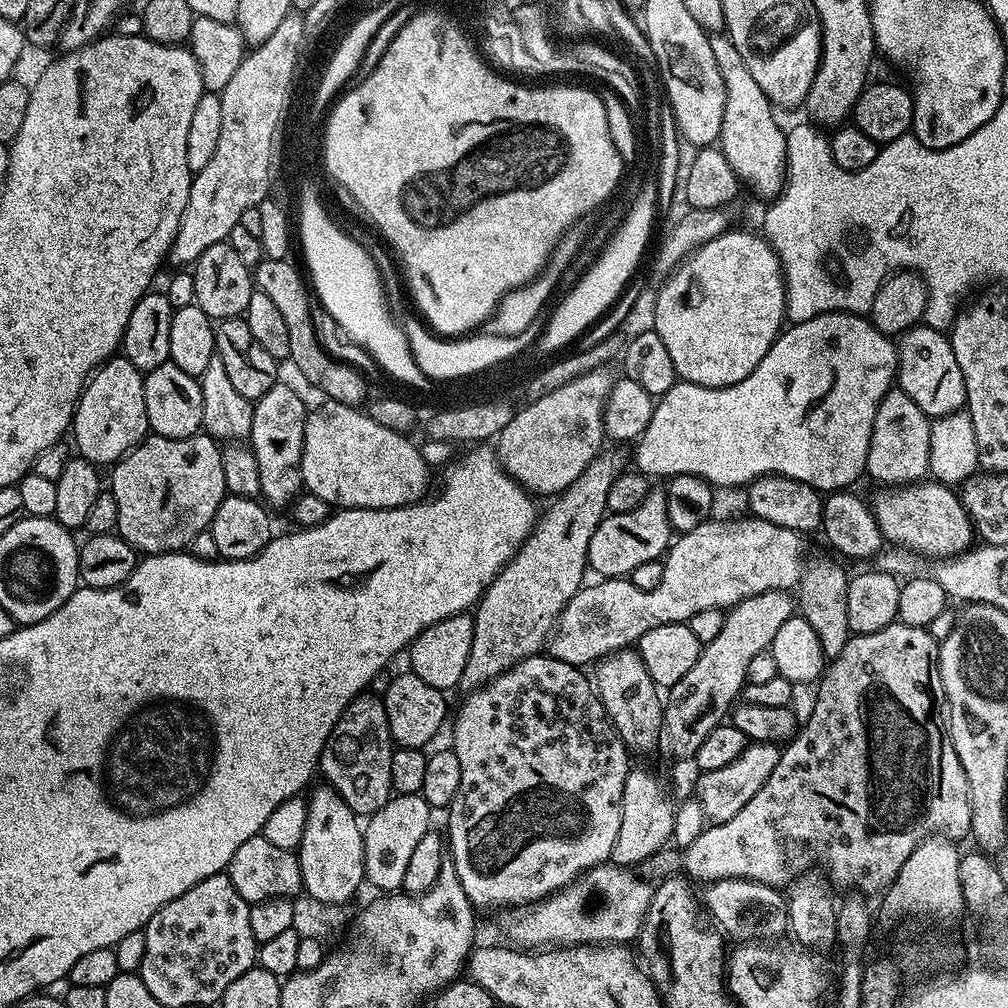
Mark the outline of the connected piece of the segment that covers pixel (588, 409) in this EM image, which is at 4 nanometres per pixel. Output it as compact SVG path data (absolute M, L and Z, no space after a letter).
M599 368L566 382L566 386L558 386L546 398L525 403L521 412L513 411L510 422L494 441L500 465L537 497L552 498L566 491L605 447L604 402L612 393L613 383L614 376Z

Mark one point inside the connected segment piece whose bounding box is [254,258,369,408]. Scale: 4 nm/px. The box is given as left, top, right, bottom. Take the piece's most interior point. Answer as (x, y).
(280, 280)

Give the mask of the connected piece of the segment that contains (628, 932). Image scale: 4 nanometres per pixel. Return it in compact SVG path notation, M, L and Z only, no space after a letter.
M605 862L594 866L589 872L584 872L581 876L575 880L575 882L568 884L565 888L559 888L558 891L549 896L546 900L537 900L534 904L525 904L517 907L515 910L509 911L508 916L504 920L504 932L509 936L511 943L520 950L544 950L552 946L624 946L629 942L635 941L640 934L640 928L644 924L644 915L648 912L648 907L652 901L652 894L654 891L653 885L649 881L641 878L639 875L633 874L631 876L627 867L611 862Z

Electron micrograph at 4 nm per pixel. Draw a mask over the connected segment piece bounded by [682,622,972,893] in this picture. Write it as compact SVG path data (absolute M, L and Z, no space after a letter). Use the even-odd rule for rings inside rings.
M897 622L874 634L862 634L861 636L852 634L842 648L842 652L832 658L825 667L824 674L820 677L818 687L815 689L815 691L817 690L816 701L812 704L812 713L809 714L808 721L805 724L803 721L799 731L783 745L778 758L778 766L774 766L770 778L766 778L766 782L762 782L762 790L758 790L758 794L754 794L754 798L750 798L750 802L746 802L746 806L742 806L742 810L738 810L738 814L734 814L734 818L721 824L709 823L704 832L698 834L698 838L694 838L694 842L690 842L688 848L683 849L683 871L693 881L746 879L752 880L754 883L768 884L770 887L780 890L792 884L801 874L809 871L807 868L812 864L813 852L824 863L825 870L823 869L823 871L827 873L836 888L837 886L848 887L846 888L848 890L863 890L868 893L874 891L875 888L887 889L902 870L906 858L910 858L914 849L928 836L943 834L953 842L960 842L963 836L967 837L972 831L972 807L968 797L968 779L962 770L962 762L958 762L958 754L954 754L952 740L946 734L946 724L941 719L941 709L940 712L936 709L938 706L941 707L944 698L944 687L940 681L940 667L936 664L939 657L939 643L929 634L927 628L915 628ZM820 796L832 804L820 804Z

